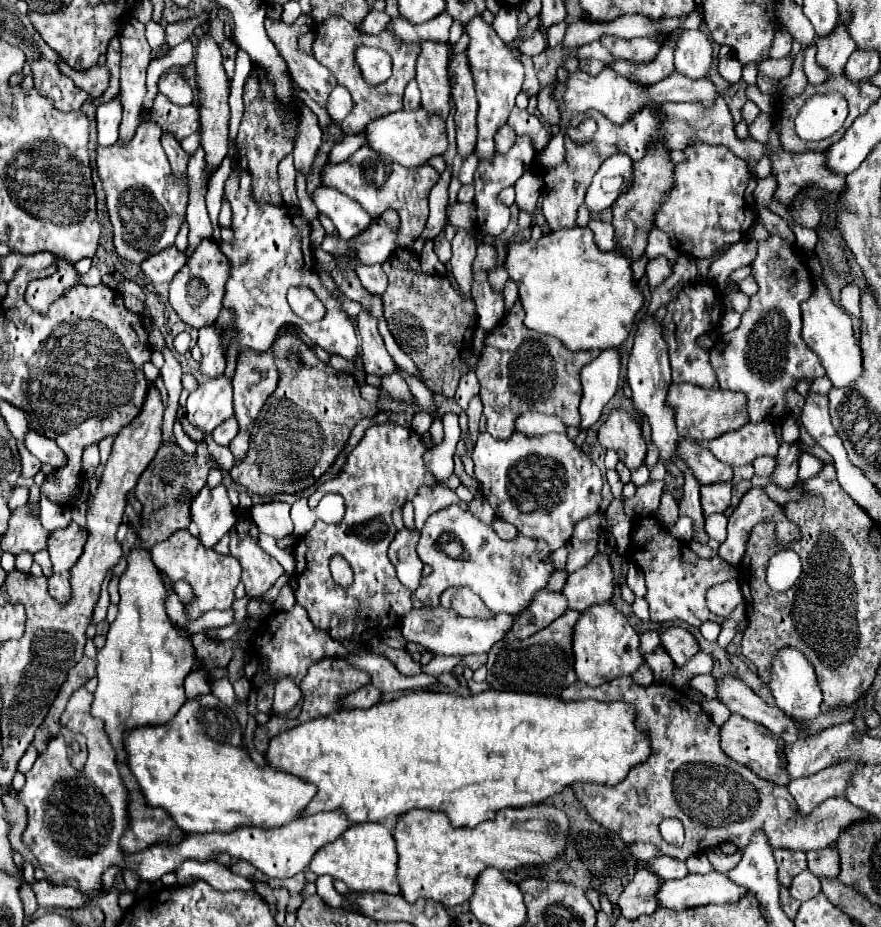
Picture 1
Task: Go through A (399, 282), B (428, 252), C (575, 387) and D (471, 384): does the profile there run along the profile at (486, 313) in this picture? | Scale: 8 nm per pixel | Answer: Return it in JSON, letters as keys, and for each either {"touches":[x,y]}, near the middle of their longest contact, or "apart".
{"A":{"touches":[475,310]},"B":"apart","C":{"touches":[496,324]},"D":"apart"}

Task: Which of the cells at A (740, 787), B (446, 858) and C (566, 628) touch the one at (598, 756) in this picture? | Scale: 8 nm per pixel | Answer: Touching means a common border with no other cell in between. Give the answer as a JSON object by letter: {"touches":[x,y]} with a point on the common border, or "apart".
{"A":{"touches":[636,728]},"B":{"touches":[465,825]},"C":{"touches":[524,692]}}

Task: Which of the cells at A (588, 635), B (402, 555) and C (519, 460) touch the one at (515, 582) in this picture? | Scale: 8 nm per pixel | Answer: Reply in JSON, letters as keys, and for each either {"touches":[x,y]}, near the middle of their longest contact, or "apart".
{"A":"apart","B":{"touches":[417,550]},"C":{"touches":[538,539]}}

